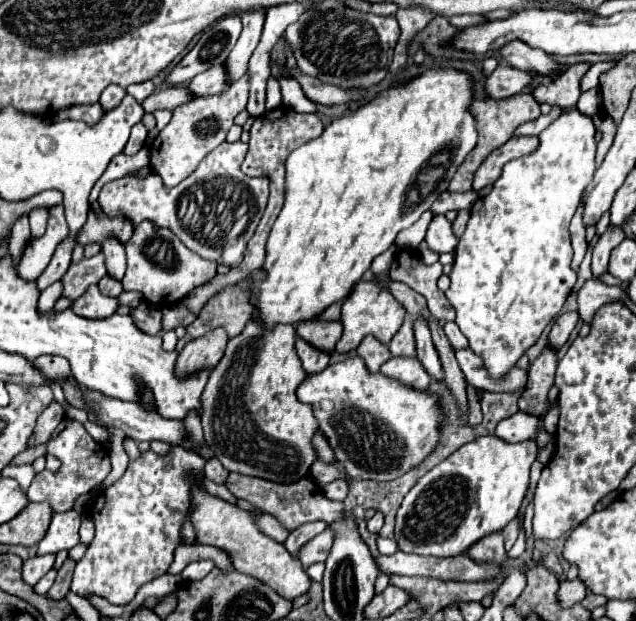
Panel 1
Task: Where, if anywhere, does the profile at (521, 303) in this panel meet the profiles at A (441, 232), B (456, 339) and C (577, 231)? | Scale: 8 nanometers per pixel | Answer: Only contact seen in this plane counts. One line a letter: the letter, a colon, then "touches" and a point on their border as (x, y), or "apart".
A: touches (456, 244)
B: touches (462, 332)
C: touches (570, 238)

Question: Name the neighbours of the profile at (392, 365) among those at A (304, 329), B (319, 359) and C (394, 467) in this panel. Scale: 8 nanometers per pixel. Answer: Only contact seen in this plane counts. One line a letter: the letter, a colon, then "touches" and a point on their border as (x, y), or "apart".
A: apart
B: apart
C: touches (401, 383)

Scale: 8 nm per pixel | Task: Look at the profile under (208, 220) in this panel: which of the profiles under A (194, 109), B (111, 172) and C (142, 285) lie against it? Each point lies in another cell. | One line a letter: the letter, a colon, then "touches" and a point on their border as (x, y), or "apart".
A: touches (187, 175)
B: touches (110, 181)
C: touches (178, 239)

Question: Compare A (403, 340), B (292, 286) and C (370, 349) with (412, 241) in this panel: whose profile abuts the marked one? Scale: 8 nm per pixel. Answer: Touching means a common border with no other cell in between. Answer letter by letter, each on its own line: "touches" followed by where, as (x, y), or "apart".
A: apart
B: touches (410, 225)
C: apart

